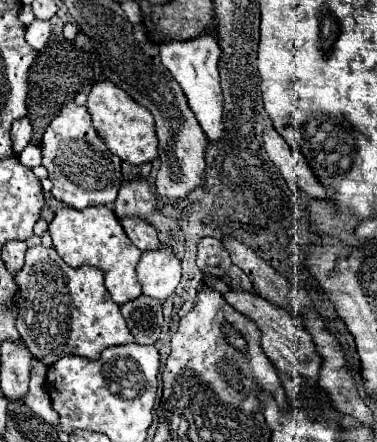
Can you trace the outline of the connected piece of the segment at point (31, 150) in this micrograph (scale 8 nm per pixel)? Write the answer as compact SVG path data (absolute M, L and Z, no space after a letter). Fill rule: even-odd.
M28 146L18 158L20 158L20 162L22 162L24 166L28 166L28 168L40 166L40 160L42 160L42 156L40 156L40 148L38 148L38 146Z

